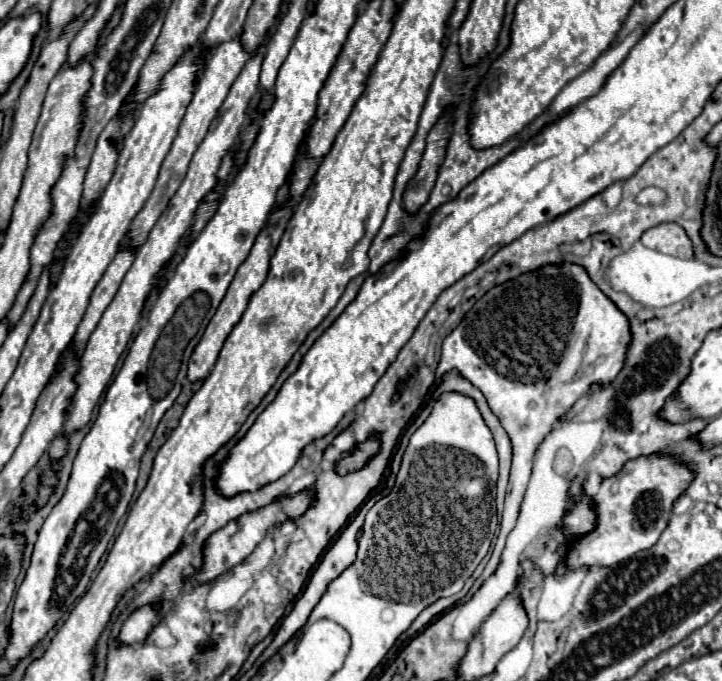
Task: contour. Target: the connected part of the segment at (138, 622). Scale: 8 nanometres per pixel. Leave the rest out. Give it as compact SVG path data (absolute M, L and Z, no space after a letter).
M143 606L125 620L121 634L119 634L119 640L123 644L139 644L149 636L155 622L157 622L157 614L153 612L153 608Z

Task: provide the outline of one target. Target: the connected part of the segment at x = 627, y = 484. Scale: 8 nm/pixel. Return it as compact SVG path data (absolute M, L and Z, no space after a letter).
M659 452L637 456L611 478L601 482L599 492L593 496L597 504L597 532L591 532L569 552L569 572L577 566L613 566L633 554L655 546L663 530L669 526L673 502L685 494L695 480L689 464L679 464L677 458Z

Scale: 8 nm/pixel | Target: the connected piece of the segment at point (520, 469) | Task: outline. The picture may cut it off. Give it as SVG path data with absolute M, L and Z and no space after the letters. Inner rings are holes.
M571 262L549 264L491 288L443 340L437 374L455 368L477 386L513 444L513 466L501 532L491 560L463 602L483 586L501 562L505 538L517 524L539 444L551 434L553 424L567 418L567 412L579 398L591 394L593 386L607 388L619 376L627 360L629 344L629 318L599 290L583 266ZM563 322L567 322L569 328L563 328L561 332L559 326Z

